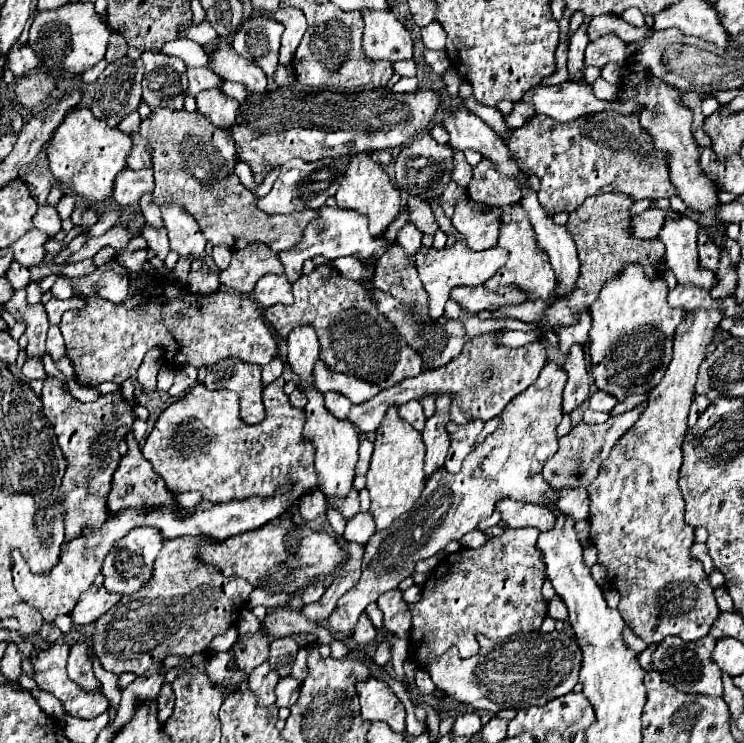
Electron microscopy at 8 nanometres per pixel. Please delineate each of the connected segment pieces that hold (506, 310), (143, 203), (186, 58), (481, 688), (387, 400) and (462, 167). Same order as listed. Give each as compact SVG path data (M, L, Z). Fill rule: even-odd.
M523 302L523 304L517 304L517 306L503 306L503 308L491 310L491 318L493 320L517 318L521 322L535 322L535 320L539 320L539 316L543 316L547 306L549 304L531 304L531 302Z
M151 194L143 196L143 200L139 200L139 208L141 208L141 216L143 216L147 226L151 226L155 230L163 230L165 228L163 218L161 218L161 210L155 204L151 204Z
M177 38L173 42L167 42L161 52L169 56L179 56L187 68L209 68L211 62L209 54L197 42L187 38Z
M537 630L507 640L487 640L477 634L477 640L481 648L475 656L459 658L457 648L451 646L439 660L433 660L427 666L435 686L467 708L495 714L507 708L519 710L527 706L543 706L549 700L571 692L577 684L577 674L581 670L577 638L559 638L559 632Z
M477 336L465 342L459 356L455 356L449 364L439 366L435 370L423 372L415 378L405 378L399 384L381 390L375 398L351 406L351 412L347 414L347 420L357 426L359 432L373 432L379 428L385 412L393 404L405 404L413 398L423 396L437 396L439 392L451 392L451 420L465 424L467 420L491 420L493 416L499 416L503 408L527 386L535 382L539 372L545 366L545 346L541 342L525 344L521 348L499 348L497 344L491 344L487 336ZM485 372L489 372L489 378L485 378Z
M455 152L455 164L453 164L453 166L455 166L455 168L453 168L451 178L453 178L453 182L455 182L459 188L465 190L467 184L471 182L471 166L467 164L463 152Z

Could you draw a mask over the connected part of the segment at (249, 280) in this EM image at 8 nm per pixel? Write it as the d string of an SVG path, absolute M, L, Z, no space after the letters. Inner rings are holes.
M249 244L243 252L233 252L231 264L227 270L221 272L219 282L233 292L251 294L255 282L263 274L277 272L279 268L281 268L279 258L273 256L265 244ZM267 260L269 260L269 264L267 264Z

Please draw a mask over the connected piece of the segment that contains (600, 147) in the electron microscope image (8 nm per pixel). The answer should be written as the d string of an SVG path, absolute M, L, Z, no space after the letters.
M603 112L603 116L587 116L587 120L573 122L557 122L549 116L537 114L527 120L527 124L517 128L505 144L509 144L511 152L515 152L515 160L523 172L537 174L541 178L539 202L549 216L557 212L573 212L577 206L583 204L585 198L605 192L623 192L635 200L679 196L669 180L669 156L663 150L657 152L653 138L639 126L637 114L619 116L615 112Z

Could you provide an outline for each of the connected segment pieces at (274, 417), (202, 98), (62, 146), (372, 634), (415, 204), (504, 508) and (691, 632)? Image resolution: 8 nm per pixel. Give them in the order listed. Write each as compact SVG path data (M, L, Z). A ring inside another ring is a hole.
M277 378L275 382L265 386L263 398L265 398L267 416L257 426L249 426L239 418L237 396L231 390L211 392L203 384L193 386L183 398L179 398L169 408L165 408L161 412L161 416L157 418L149 438L145 440L145 444L141 448L145 460L151 462L153 470L165 480L165 484L171 492L197 490L203 494L203 500L215 502L215 504L227 502L227 500L247 500L253 496L267 498L267 496L273 496L277 492L277 488L283 484L291 484L289 496L300 498L301 494L317 484L318 476L314 467L315 449L312 444L305 444L305 440L301 436L303 412L289 404L287 394L283 392L283 384L285 384L285 380Z
M219 88L197 94L197 112L207 116L213 124L219 124L219 128L231 128L235 124L237 108L239 102L223 96Z
M89 108L71 110L65 120L55 130L49 162L53 178L69 190L83 194L83 198L93 206L105 210L113 196L113 184L117 174L127 168L127 156L131 152L131 136L109 128L103 120L97 120Z
M365 614L359 616L359 622L357 622L357 628L355 628L353 640L355 640L359 646L363 646L363 648L375 644L375 640L377 640L377 630L373 628L373 624L369 622L369 618L367 618Z
M409 196L407 198L407 212L409 212L409 220L423 232L423 234L435 234L435 230L439 228L439 224L433 218L433 212L427 204L427 200L419 198L419 196Z
M503 498L503 500L499 500L497 510L501 512L501 518L509 528L533 526L543 532L543 530L551 530L555 524L555 514L549 508L529 504L529 502Z
M687 312L687 316L683 318L683 324L679 324L679 332L675 334L675 342L673 342L673 358L671 362L667 364L665 368L665 374L661 378L661 382L649 392L649 406L645 408L645 412L641 414L641 418L637 420L637 424L621 438L617 440L617 444L613 446L609 458L603 462L601 466L601 472L599 476L593 480L593 484L587 488L589 492L589 500L591 500L591 510L589 510L589 524L591 524L591 542L595 542L597 550L599 550L599 564L603 564L607 568L607 578L615 582L615 588L617 592L621 594L621 602L619 602L619 612L621 616L625 618L625 622L631 624L633 632L645 642L645 644L659 644L659 640L663 640L665 636L673 634L673 636L679 636L681 640L685 642L699 642L701 638L705 638L711 630L711 626L715 624L715 620L719 618L719 608L715 604L715 596L713 596L713 588L709 586L707 578L705 578L705 570L703 570L703 564L695 558L691 558L689 554L689 546L693 544L693 528L685 524L683 520L683 514L685 514L685 504L683 504L683 496L679 492L679 486L677 486L677 472L679 472L679 466L681 466L681 444L683 444L683 434L687 430L687 414L689 414L689 406L693 402L693 384L697 380L697 368L699 364L703 362L705 358L705 346L713 340L715 336L715 328L719 324L723 316L719 316L719 312Z

